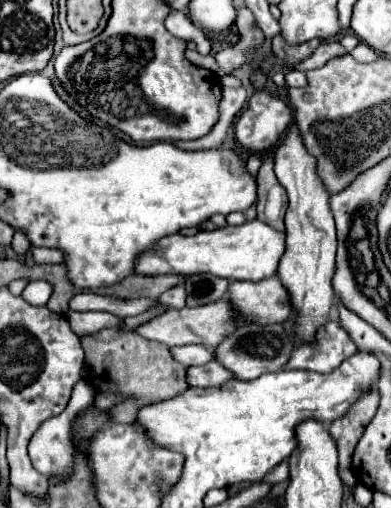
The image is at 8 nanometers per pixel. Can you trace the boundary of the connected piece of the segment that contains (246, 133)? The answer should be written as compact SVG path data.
M264 90L256 91L236 123L236 139L254 153L274 147L292 121L288 105Z

